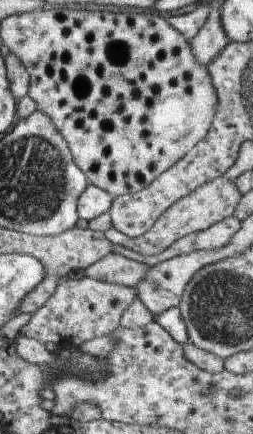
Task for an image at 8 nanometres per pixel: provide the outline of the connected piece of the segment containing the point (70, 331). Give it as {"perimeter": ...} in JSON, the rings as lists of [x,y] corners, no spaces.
{"perimeter":[[[72,275],[63,279],[45,304],[29,315],[29,321],[19,328],[17,335],[35,339],[41,344],[53,341],[57,348],[77,348],[83,341],[107,336],[119,327],[121,314],[137,299],[137,289],[134,286]]]}

